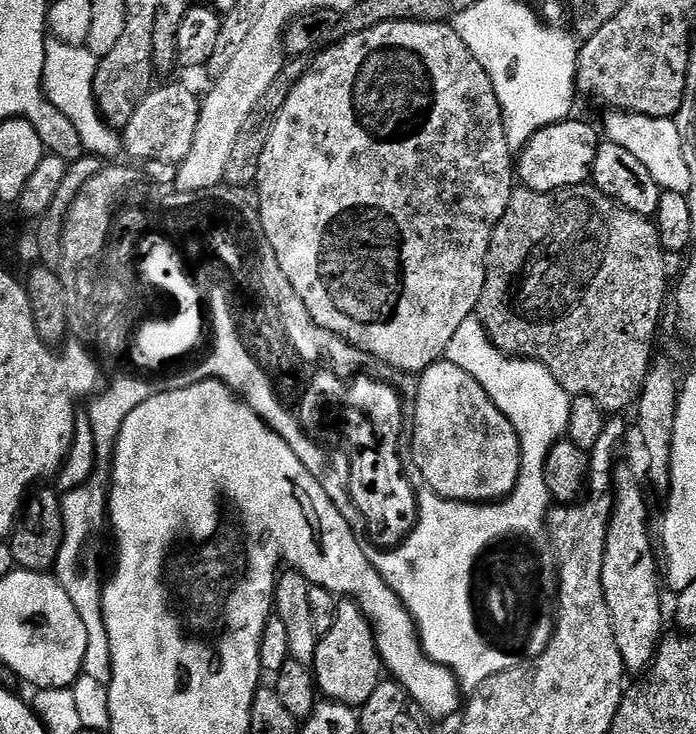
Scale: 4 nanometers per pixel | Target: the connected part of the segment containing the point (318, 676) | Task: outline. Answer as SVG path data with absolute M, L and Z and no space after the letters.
M344 602L328 633L319 637L316 657L310 665L319 695L337 704L362 706L381 684L382 661L376 648L372 626L355 602Z

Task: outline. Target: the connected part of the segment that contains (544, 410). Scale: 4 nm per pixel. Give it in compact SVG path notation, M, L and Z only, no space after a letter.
M476 314L468 316L466 322L458 326L458 334L450 338L446 359L466 370L470 378L479 382L494 406L508 416L514 430L520 435L521 461L515 490L505 499L487 504L463 504L460 500L444 500L435 494L421 495L416 524L407 539L389 550L370 546L365 552L372 567L382 578L388 579L387 587L408 607L408 612L416 622L416 631L420 634L425 654L442 667L452 669L465 689L475 690L482 681L489 680L494 674L532 663L548 649L548 643L556 631L556 622L522 620L524 612L532 610L530 596L534 590L534 580L536 600L548 600L555 604L558 599L558 582L542 582L548 578L558 578L558 556L553 541L548 539L540 544L532 532L540 528L540 512L550 512L554 502L545 480L545 457L549 449L555 447L557 441L569 431L573 397L557 382L554 374L550 374L545 364L499 352Z

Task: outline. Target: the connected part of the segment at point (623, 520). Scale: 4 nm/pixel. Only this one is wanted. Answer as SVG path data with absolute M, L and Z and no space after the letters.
M622 472L614 480L616 506L612 510L612 521L608 523L608 534L604 538L600 581L625 669L629 673L644 674L656 659L656 650L665 631L664 612L660 609L662 576L656 573L658 556L652 553L654 536L648 533L648 504L644 501L644 492L630 473Z

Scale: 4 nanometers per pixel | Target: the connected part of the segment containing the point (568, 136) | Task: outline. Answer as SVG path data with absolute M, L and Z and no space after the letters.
M569 118L538 130L523 145L518 156L518 180L535 192L557 192L585 183L591 177L596 152L602 143L599 131L595 132L584 120Z

